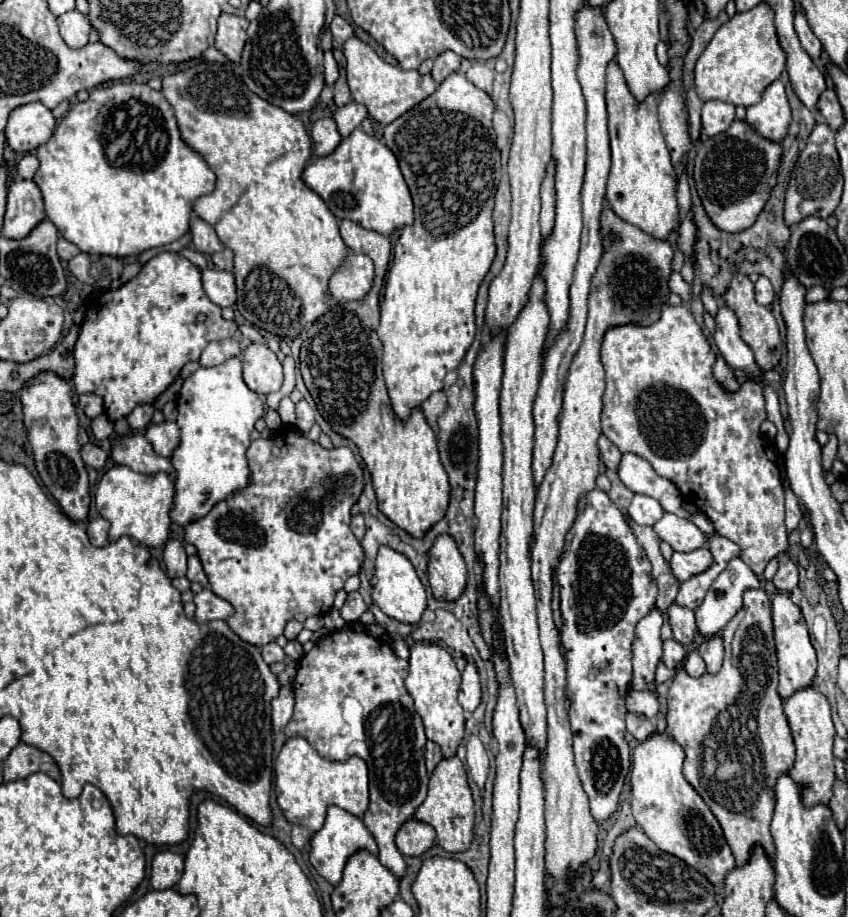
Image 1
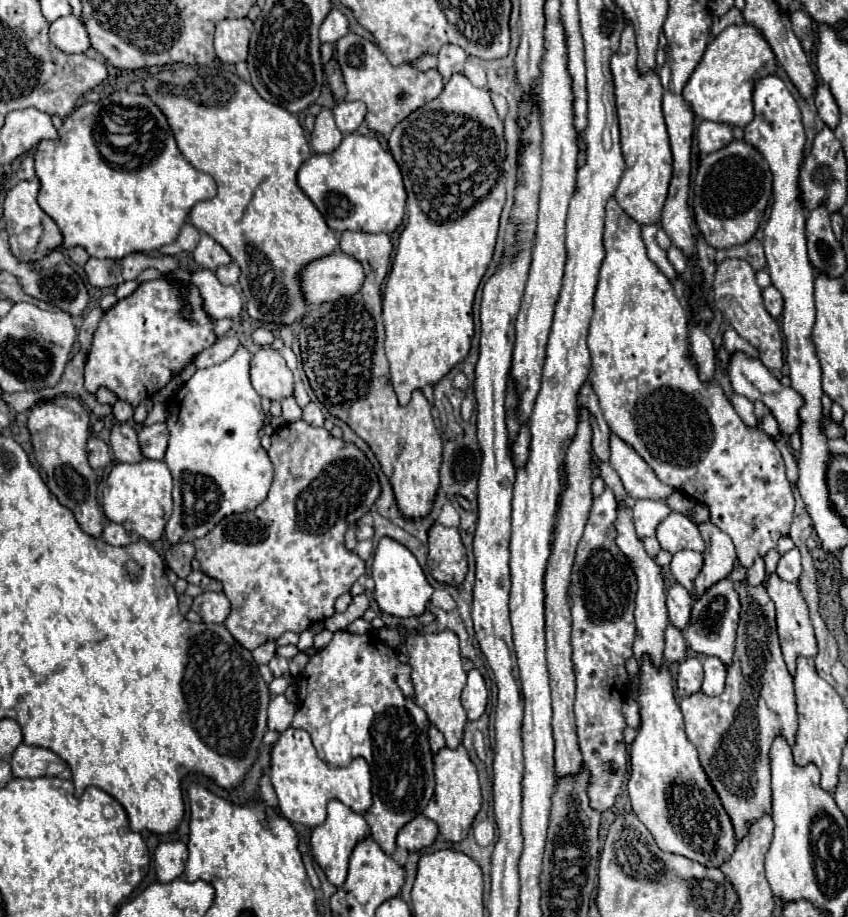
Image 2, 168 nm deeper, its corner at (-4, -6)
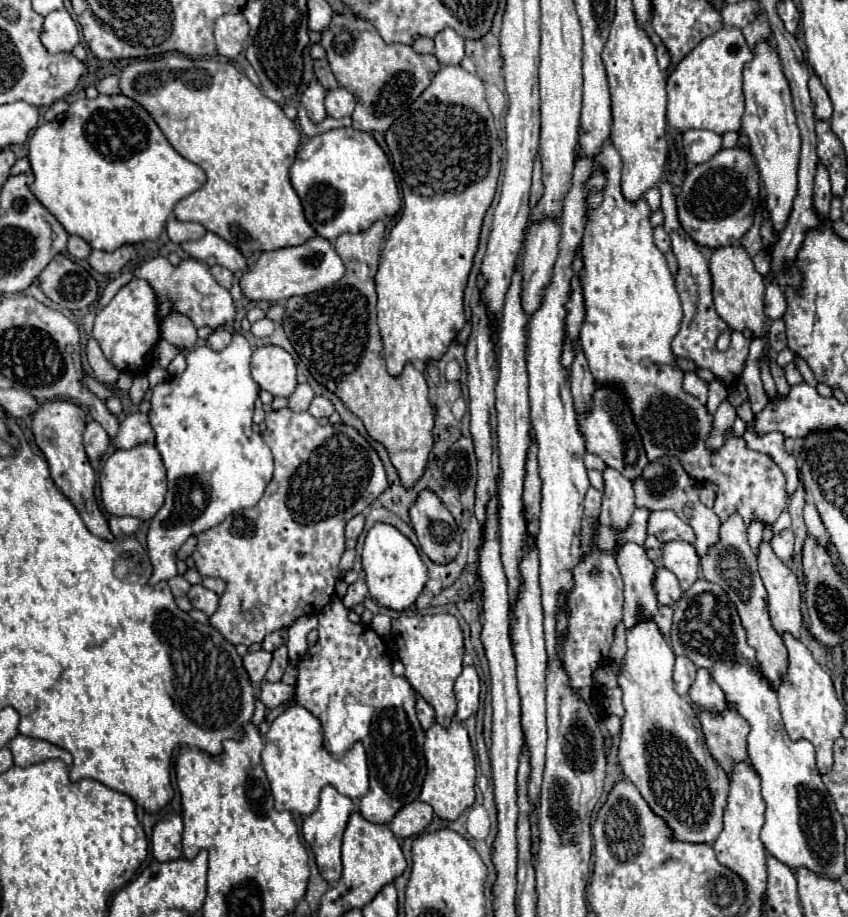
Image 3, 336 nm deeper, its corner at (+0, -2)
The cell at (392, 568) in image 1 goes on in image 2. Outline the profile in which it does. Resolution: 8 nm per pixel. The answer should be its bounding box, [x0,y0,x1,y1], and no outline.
[371,536,433,618]

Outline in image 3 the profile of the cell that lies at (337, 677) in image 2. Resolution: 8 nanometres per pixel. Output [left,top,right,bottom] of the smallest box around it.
[295,598,427,824]

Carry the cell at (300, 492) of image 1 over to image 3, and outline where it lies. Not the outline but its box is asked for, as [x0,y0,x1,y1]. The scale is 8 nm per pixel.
[193,408,389,646]

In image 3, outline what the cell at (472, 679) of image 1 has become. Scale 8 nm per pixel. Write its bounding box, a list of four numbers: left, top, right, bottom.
[455,666,479,720]

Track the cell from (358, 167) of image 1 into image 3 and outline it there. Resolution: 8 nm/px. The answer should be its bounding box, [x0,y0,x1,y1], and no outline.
[291,128,401,242]

